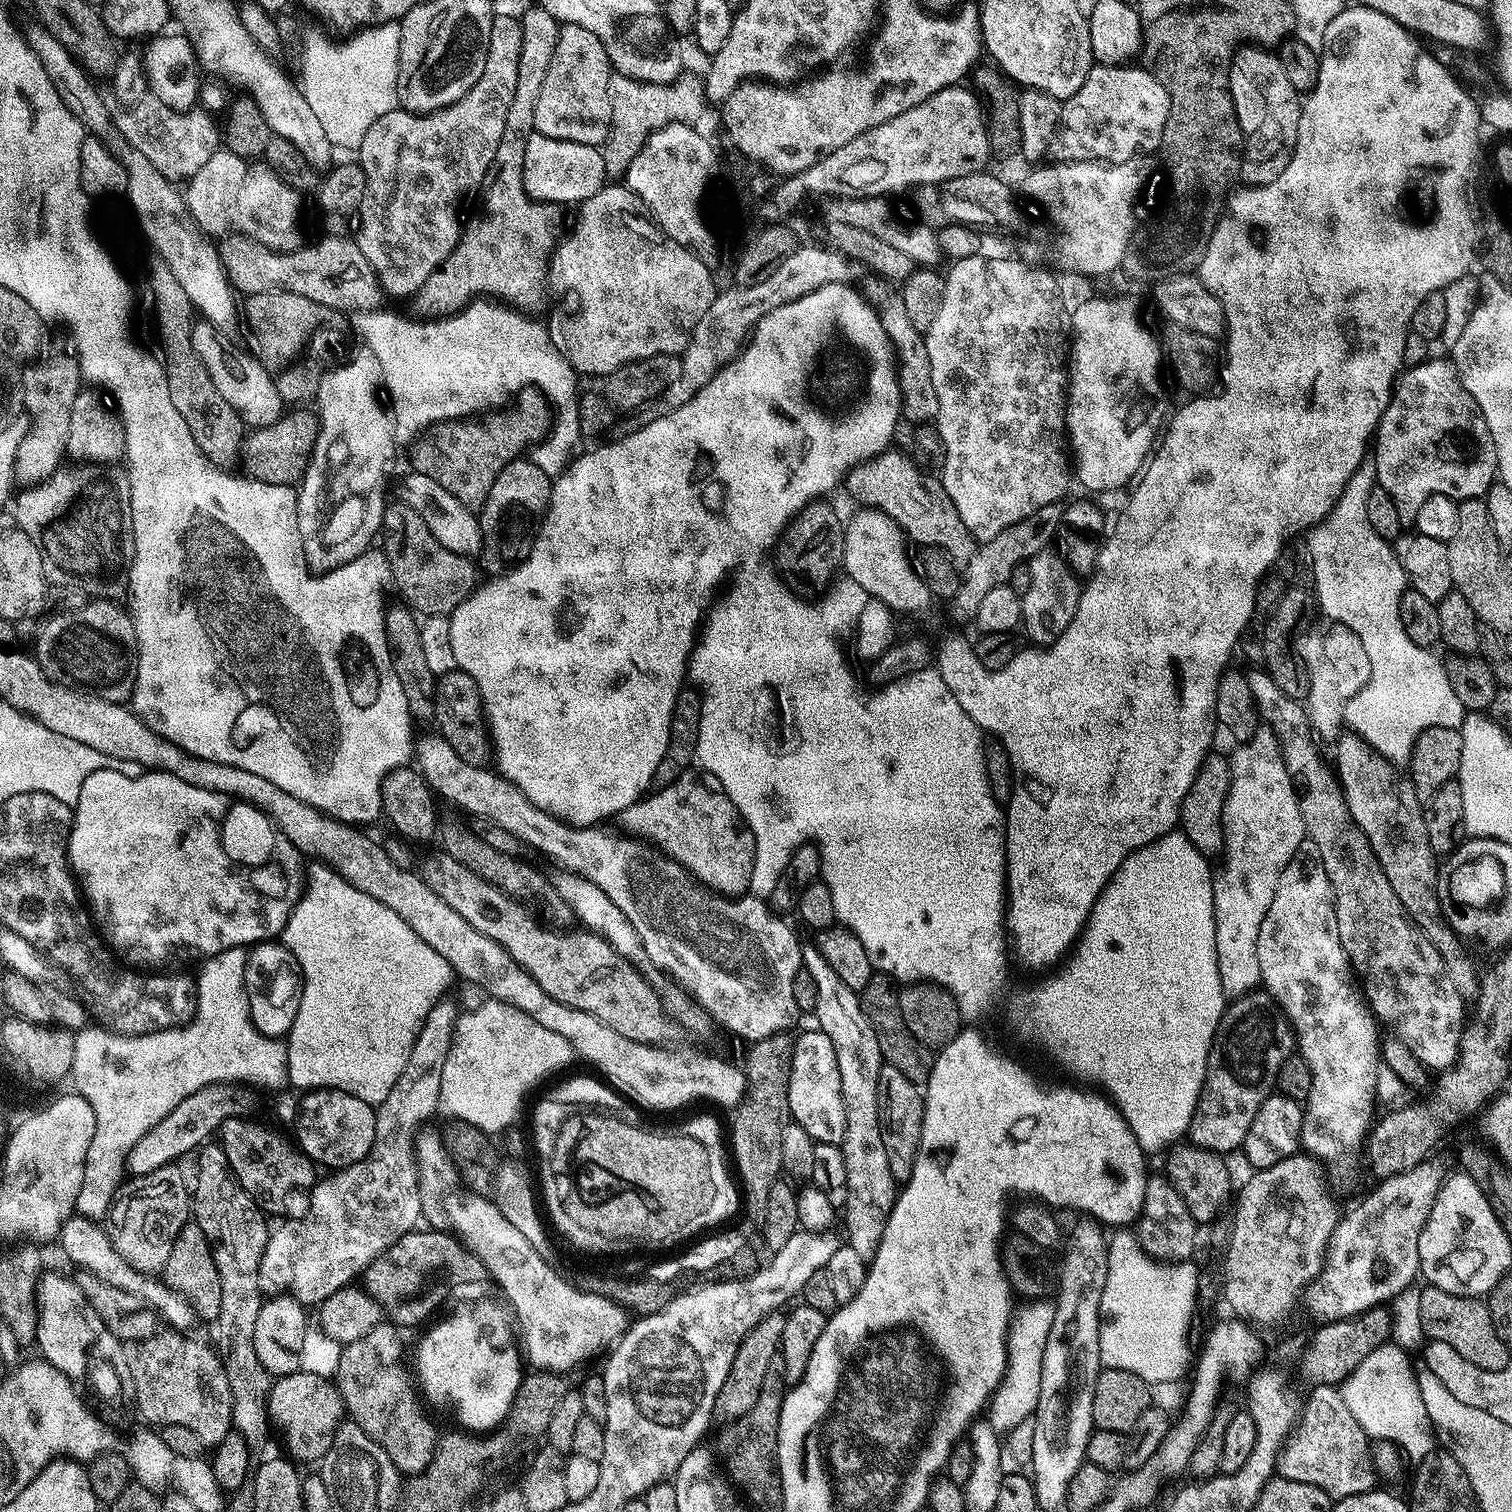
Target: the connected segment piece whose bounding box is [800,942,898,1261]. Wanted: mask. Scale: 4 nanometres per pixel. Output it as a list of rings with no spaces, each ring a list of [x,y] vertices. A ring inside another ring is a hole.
[[[808,942],[800,949],[800,959],[803,971],[814,978],[814,986],[818,986],[818,1002],[814,1019],[817,1020],[819,1031],[834,1042],[834,1054],[838,1057],[838,1078],[842,1078],[842,1102],[846,1106],[846,1134],[844,1135],[844,1161],[846,1162],[846,1197],[844,1208],[842,1204],[842,1224],[848,1227],[847,1247],[854,1249],[863,1260],[871,1261],[879,1250],[880,1240],[883,1238],[886,1224],[892,1213],[892,1207],[896,1205],[898,1195],[898,1181],[894,1174],[890,1174],[890,1162],[886,1162],[886,1146],[882,1146],[882,1130],[878,1118],[878,1086],[880,1085],[880,1065],[882,1057],[878,1038],[866,1018],[866,1014],[860,1005],[860,997],[857,992],[850,990],[838,974],[826,963],[826,958],[818,954],[815,943]]]

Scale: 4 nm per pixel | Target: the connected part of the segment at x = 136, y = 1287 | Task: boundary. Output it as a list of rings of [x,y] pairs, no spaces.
[[[74,1214],[60,1227],[59,1244],[61,1250],[77,1264],[75,1266],[77,1269],[94,1274],[99,1280],[110,1286],[118,1286],[118,1290],[126,1290],[130,1294],[134,1294],[147,1307],[151,1308],[163,1323],[164,1320],[168,1323],[165,1325],[176,1330],[191,1329],[188,1327],[191,1326],[192,1320],[194,1321],[192,1307],[174,1290],[167,1288],[163,1279],[152,1274],[138,1272],[125,1262],[114,1250],[107,1231],[99,1223],[87,1220],[79,1214]]]

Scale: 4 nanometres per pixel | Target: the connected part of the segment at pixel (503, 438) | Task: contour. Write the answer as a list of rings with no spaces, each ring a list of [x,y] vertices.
[[[536,387],[521,388],[518,399],[511,406],[501,406],[479,418],[442,420],[421,432],[411,445],[411,467],[422,474],[432,475],[434,480],[439,485],[446,486],[459,502],[468,508],[479,510],[484,507],[490,494],[490,486],[494,486],[494,478],[498,478],[498,474],[502,474],[504,467],[512,460],[521,459],[525,453],[537,447],[551,433],[553,427],[554,408],[548,397]]]

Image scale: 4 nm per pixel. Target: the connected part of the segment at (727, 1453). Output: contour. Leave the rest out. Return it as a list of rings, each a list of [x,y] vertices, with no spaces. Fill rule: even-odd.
[[[776,1355],[770,1362],[770,1370],[766,1370],[766,1382],[762,1382],[762,1394],[758,1394],[758,1402],[754,1402],[754,1407],[746,1410],[742,1418],[738,1418],[721,1431],[724,1433],[720,1436],[718,1460],[727,1479],[760,1508],[772,1508],[775,1504],[777,1507],[781,1503],[776,1439],[785,1391],[784,1363],[780,1355]]]

